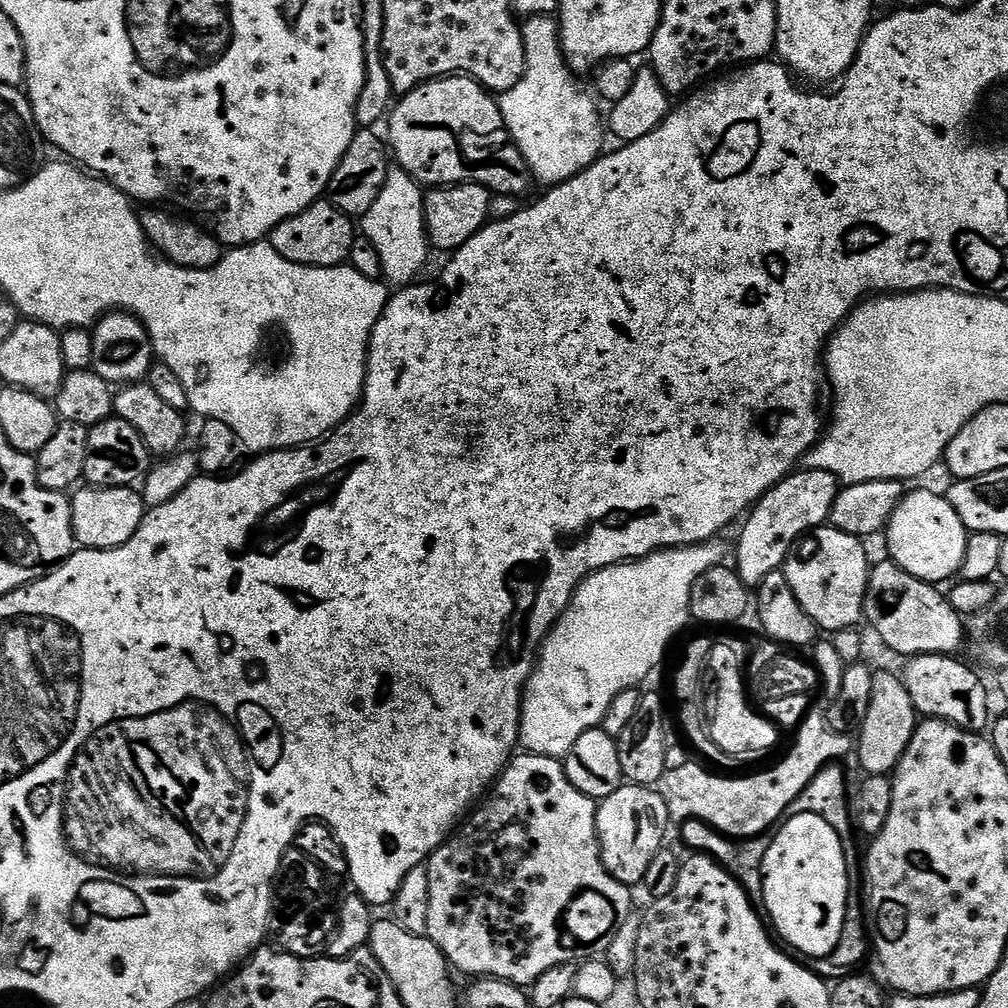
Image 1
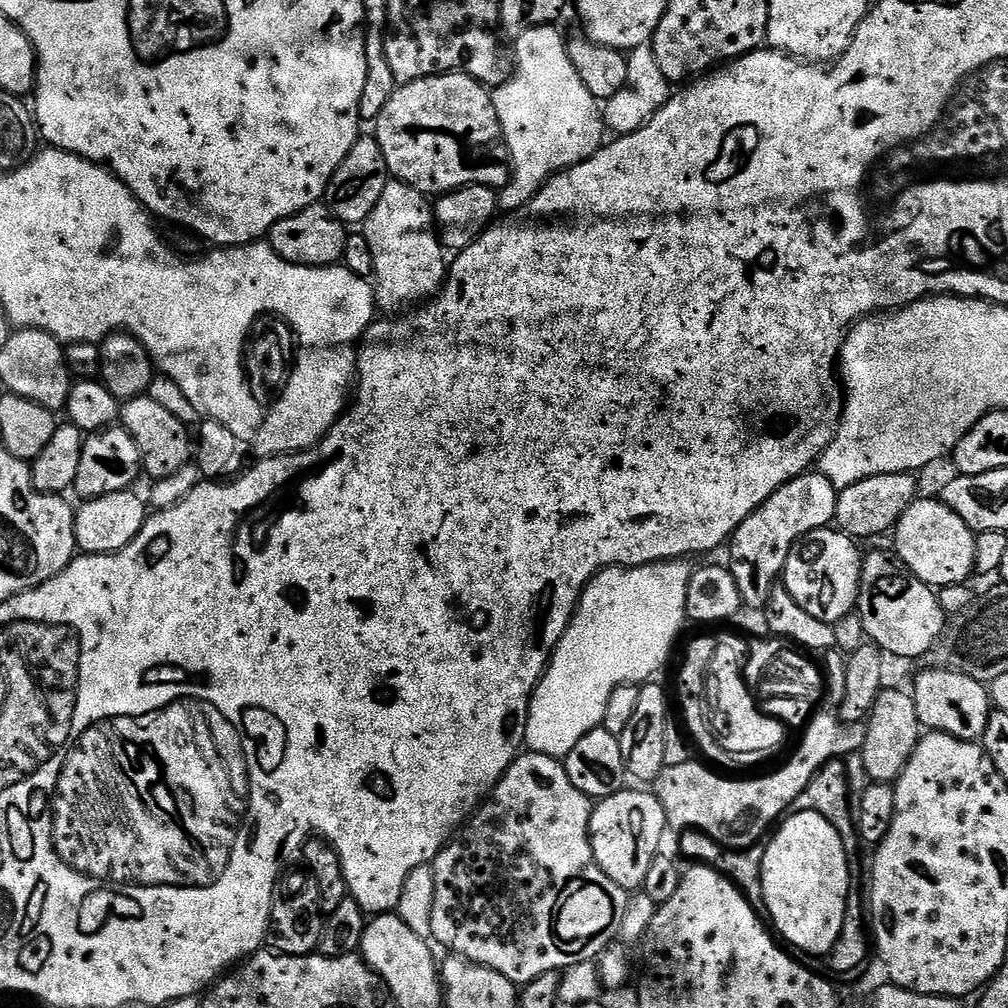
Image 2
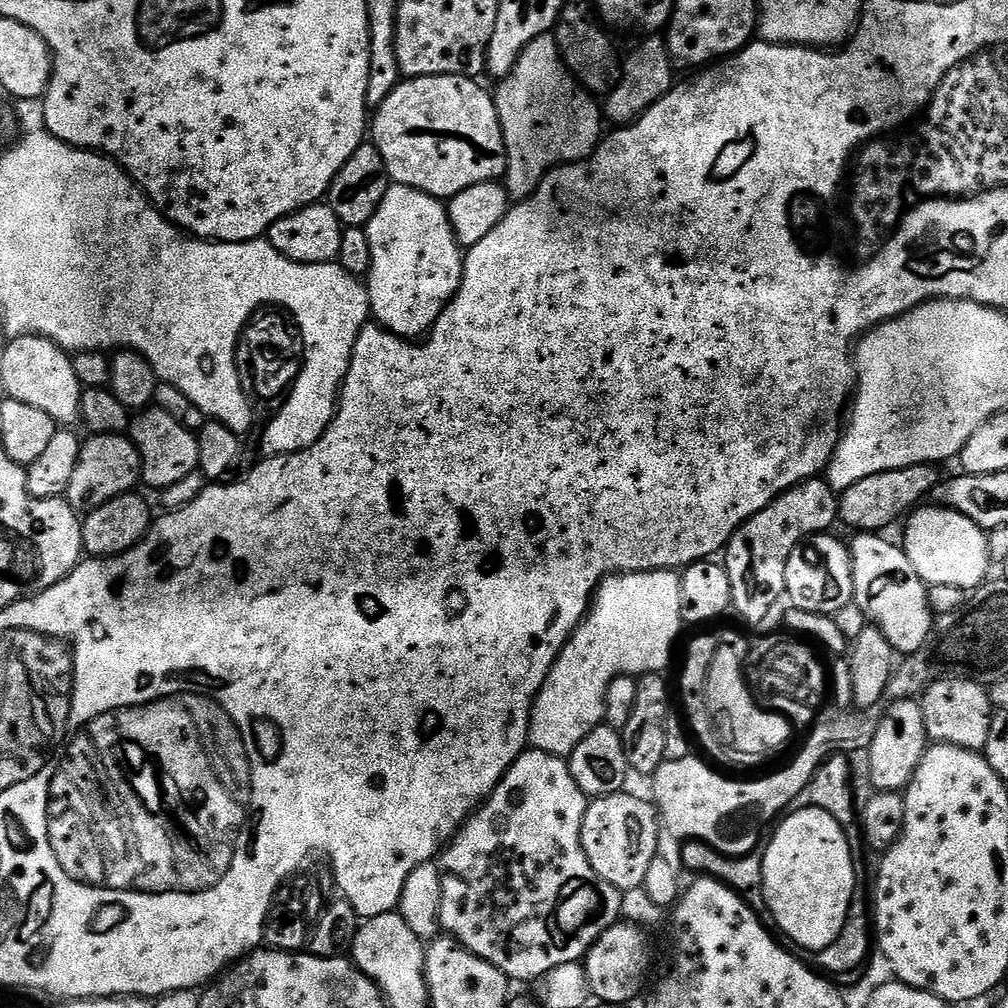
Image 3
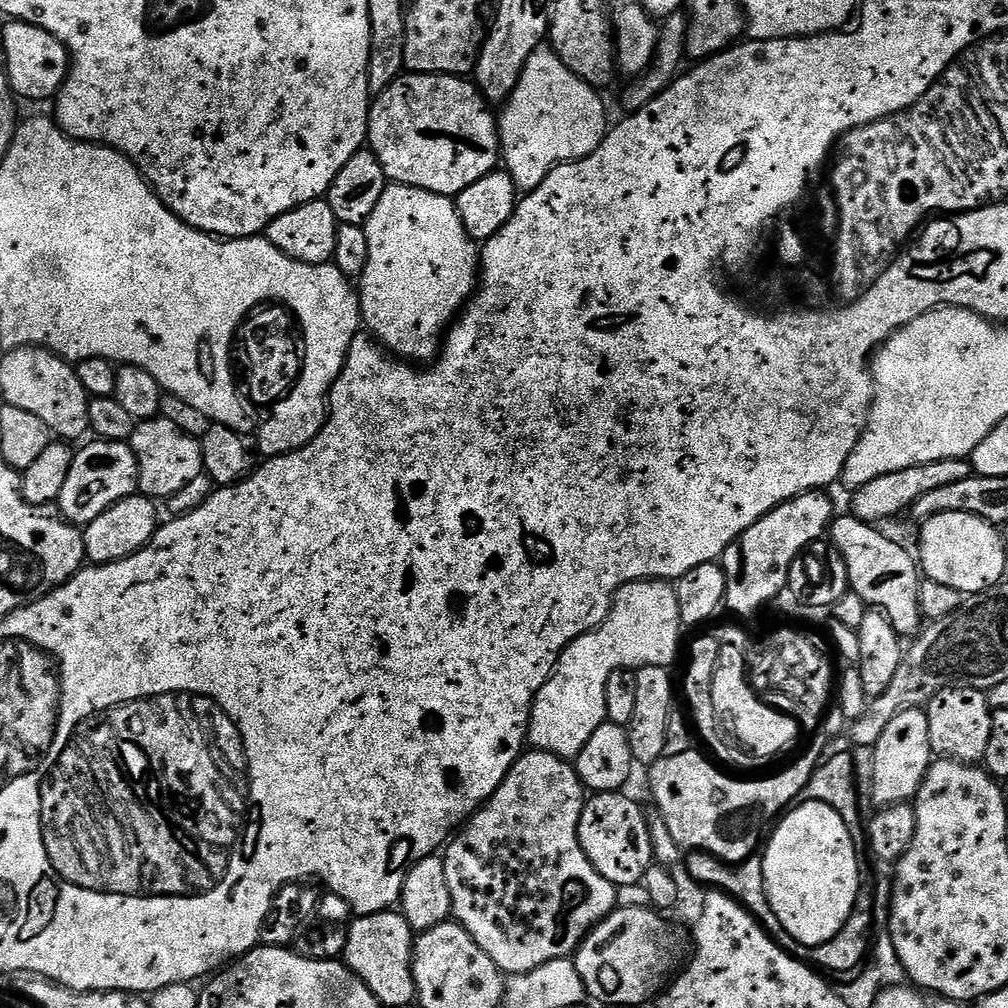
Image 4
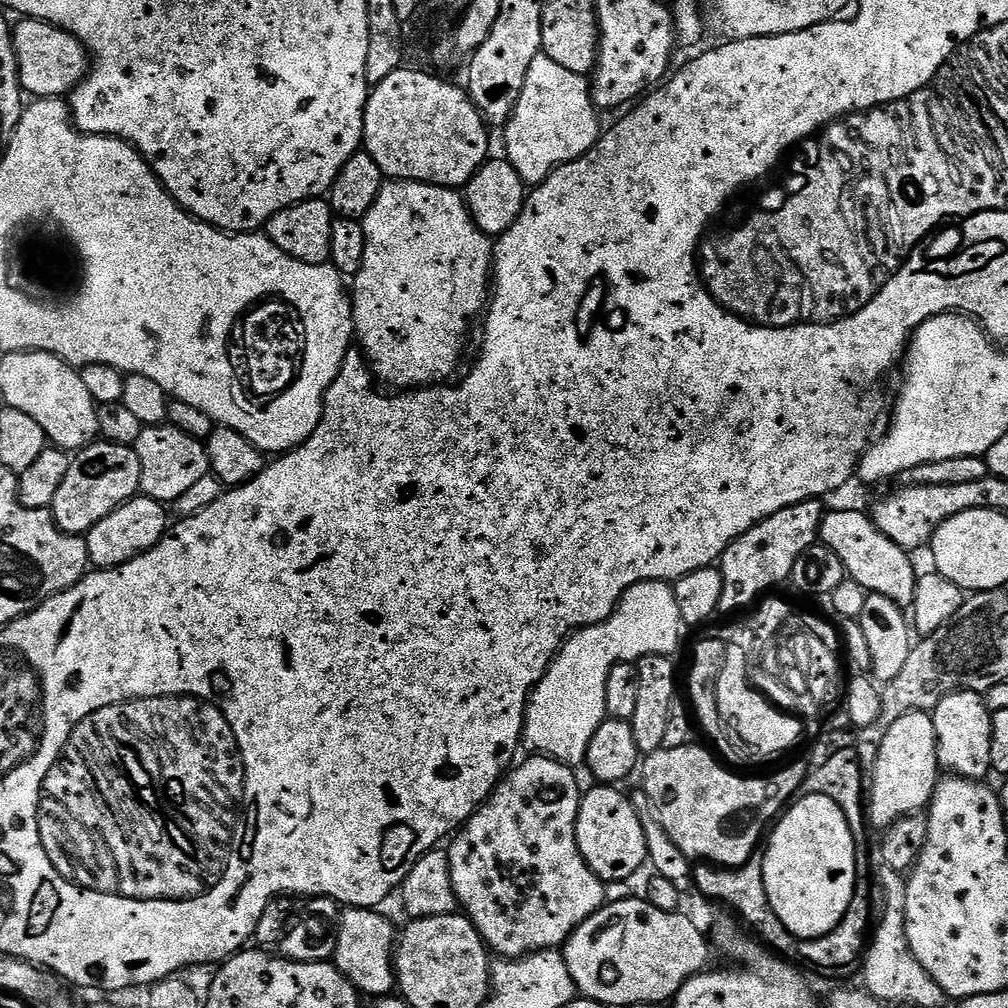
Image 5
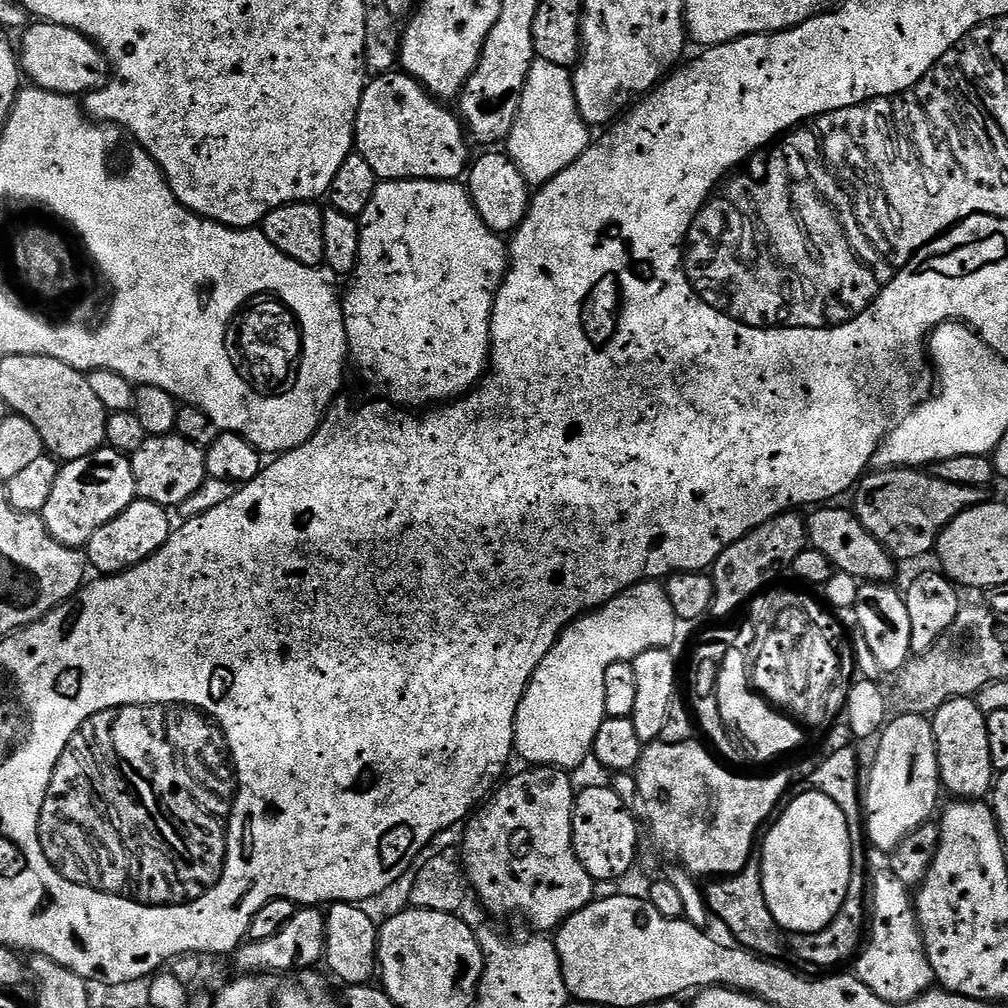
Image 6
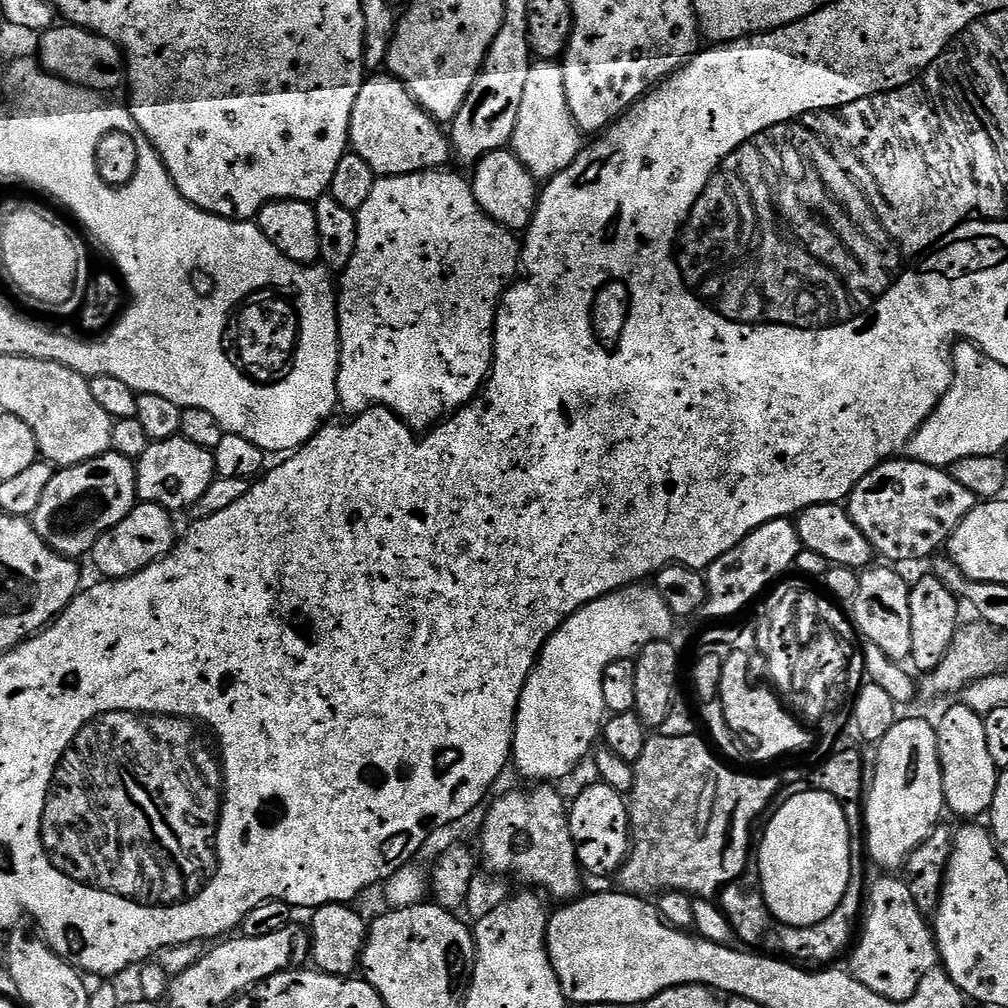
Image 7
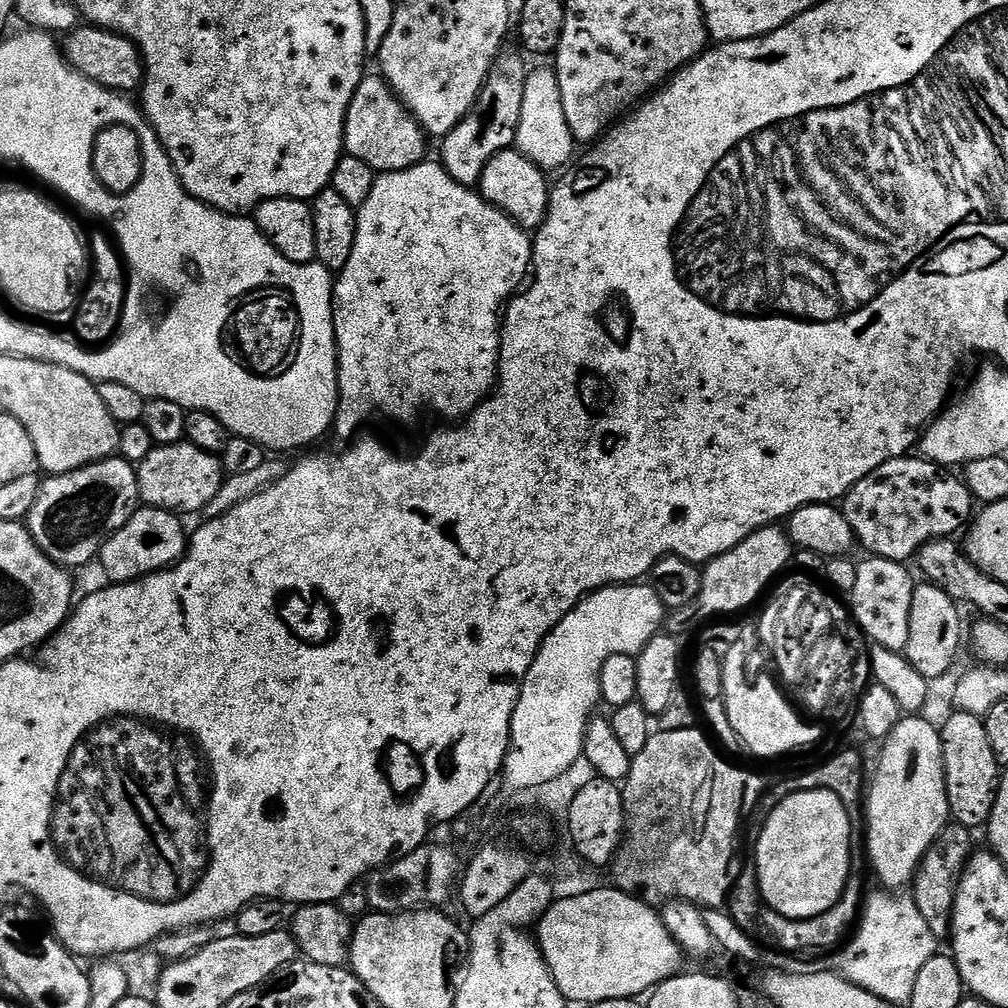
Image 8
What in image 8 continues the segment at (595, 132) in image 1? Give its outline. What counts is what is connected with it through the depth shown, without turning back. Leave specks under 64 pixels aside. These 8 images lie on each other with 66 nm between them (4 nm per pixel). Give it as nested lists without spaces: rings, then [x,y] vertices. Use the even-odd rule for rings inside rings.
[[[533,67],[528,73],[526,90],[522,90],[522,114],[518,122],[515,147],[526,158],[530,158],[530,162],[545,170],[563,169],[569,163],[567,160],[571,158],[572,151],[578,148],[578,142],[566,122],[566,110],[562,110],[562,90],[551,67]]]

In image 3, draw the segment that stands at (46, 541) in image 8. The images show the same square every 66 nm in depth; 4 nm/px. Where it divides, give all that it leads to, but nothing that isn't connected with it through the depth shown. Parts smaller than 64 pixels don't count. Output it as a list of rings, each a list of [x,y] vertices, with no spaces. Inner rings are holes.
[[[96,434],[88,439],[92,440],[83,441],[78,466],[74,466],[74,478],[70,478],[66,493],[68,505],[80,514],[93,512],[114,497],[131,493],[136,480],[138,484],[141,479],[140,455],[127,435]]]

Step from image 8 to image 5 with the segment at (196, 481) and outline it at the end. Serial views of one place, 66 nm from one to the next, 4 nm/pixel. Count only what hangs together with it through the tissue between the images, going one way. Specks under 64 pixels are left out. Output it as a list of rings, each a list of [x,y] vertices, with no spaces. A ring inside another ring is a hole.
[[[165,422],[141,427],[134,447],[140,463],[140,492],[165,506],[182,498],[182,494],[186,494],[186,490],[190,490],[198,478],[209,475],[205,441],[190,438],[190,434],[182,434],[182,430],[173,424]]]

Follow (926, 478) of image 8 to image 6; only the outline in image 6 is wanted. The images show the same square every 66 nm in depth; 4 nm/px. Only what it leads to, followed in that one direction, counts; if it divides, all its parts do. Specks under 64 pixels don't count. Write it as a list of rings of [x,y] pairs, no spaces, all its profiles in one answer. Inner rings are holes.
[[[920,468],[872,470],[854,489],[854,515],[897,561],[916,560],[931,553],[944,533],[944,527],[954,522],[960,512],[975,508],[985,499],[984,495],[985,489],[942,482],[942,478]]]

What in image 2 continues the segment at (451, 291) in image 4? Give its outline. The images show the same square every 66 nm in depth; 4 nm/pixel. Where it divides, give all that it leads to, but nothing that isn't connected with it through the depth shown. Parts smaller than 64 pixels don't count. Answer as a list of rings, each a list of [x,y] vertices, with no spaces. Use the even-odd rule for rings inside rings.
[[[389,182],[382,198],[378,198],[378,206],[374,206],[374,210],[362,225],[362,239],[370,246],[370,254],[374,258],[376,303],[383,311],[385,308],[386,311],[392,312],[395,308],[406,307],[407,304],[419,305],[435,297],[446,279],[446,249],[441,237],[434,231],[434,208],[430,200],[428,204],[428,200],[429,197],[425,193],[411,188],[409,184]]]

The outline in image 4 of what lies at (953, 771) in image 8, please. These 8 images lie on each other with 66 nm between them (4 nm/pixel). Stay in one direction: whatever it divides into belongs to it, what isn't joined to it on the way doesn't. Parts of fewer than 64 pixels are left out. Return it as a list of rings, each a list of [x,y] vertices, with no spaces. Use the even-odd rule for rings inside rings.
[[[953,686],[943,688],[926,706],[930,726],[930,746],[937,757],[959,760],[961,764],[979,765],[990,742],[990,722],[994,709],[979,688]]]

